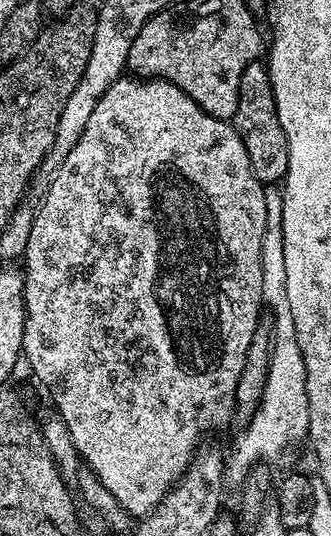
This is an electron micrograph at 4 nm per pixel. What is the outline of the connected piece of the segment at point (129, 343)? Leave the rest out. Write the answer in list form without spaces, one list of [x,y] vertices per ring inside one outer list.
[[[121,76],[112,86],[104,92],[101,100],[97,100],[97,108],[89,115],[89,120],[85,120],[85,132],[81,132],[79,142],[65,156],[65,160],[54,171],[51,183],[47,186],[47,195],[43,198],[43,203],[35,210],[33,228],[29,232],[29,244],[21,255],[21,273],[23,276],[23,299],[25,300],[25,332],[23,333],[22,357],[25,362],[31,365],[31,370],[35,373],[35,378],[43,386],[48,386],[55,393],[55,406],[57,417],[69,428],[69,436],[75,445],[75,451],[79,453],[80,459],[91,468],[90,473],[98,479],[99,483],[119,501],[119,505],[127,511],[128,515],[146,516],[152,510],[159,507],[159,501],[167,495],[168,490],[179,481],[179,478],[186,472],[191,459],[195,457],[200,449],[202,440],[206,434],[211,434],[214,430],[219,430],[222,426],[227,426],[235,418],[235,393],[237,392],[237,380],[241,380],[241,372],[245,368],[245,360],[249,352],[249,344],[253,344],[253,336],[256,330],[260,329],[259,313],[265,310],[262,296],[262,266],[261,248],[265,233],[265,192],[264,183],[253,176],[253,168],[249,164],[249,152],[245,152],[243,137],[236,132],[234,125],[228,119],[214,118],[209,116],[209,112],[202,110],[193,99],[177,84],[166,82],[164,78],[141,78],[138,76]]]

